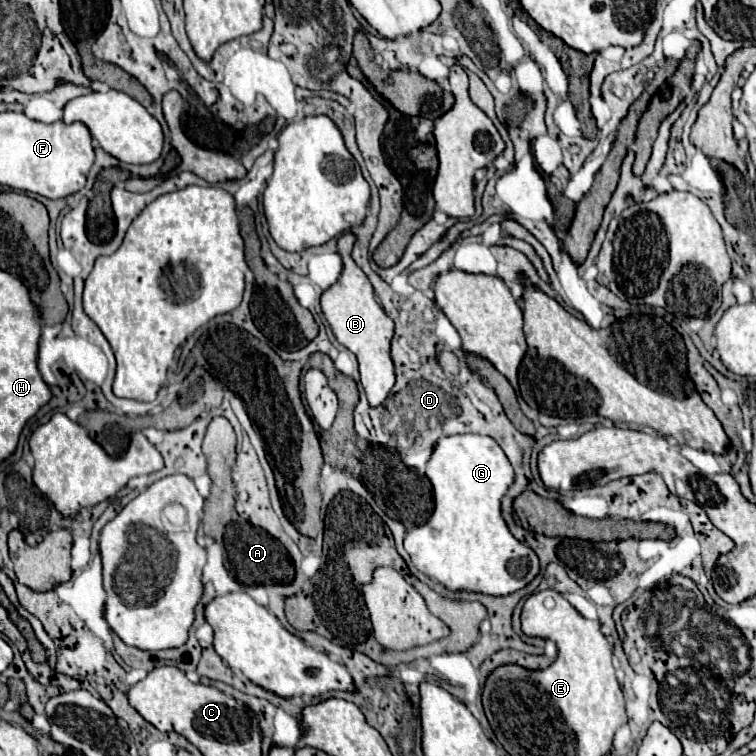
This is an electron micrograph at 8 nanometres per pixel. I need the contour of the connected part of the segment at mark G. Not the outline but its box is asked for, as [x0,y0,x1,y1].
[404,434,538,596]

